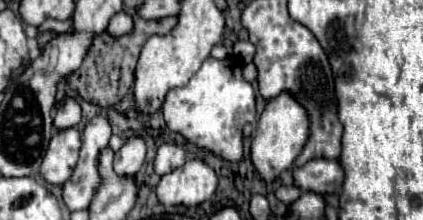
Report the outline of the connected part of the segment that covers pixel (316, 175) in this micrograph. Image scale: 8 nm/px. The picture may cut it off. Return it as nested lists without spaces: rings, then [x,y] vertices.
[[[312,159],[306,167],[292,167],[294,185],[312,193],[332,193],[342,187],[342,167],[338,161]]]

